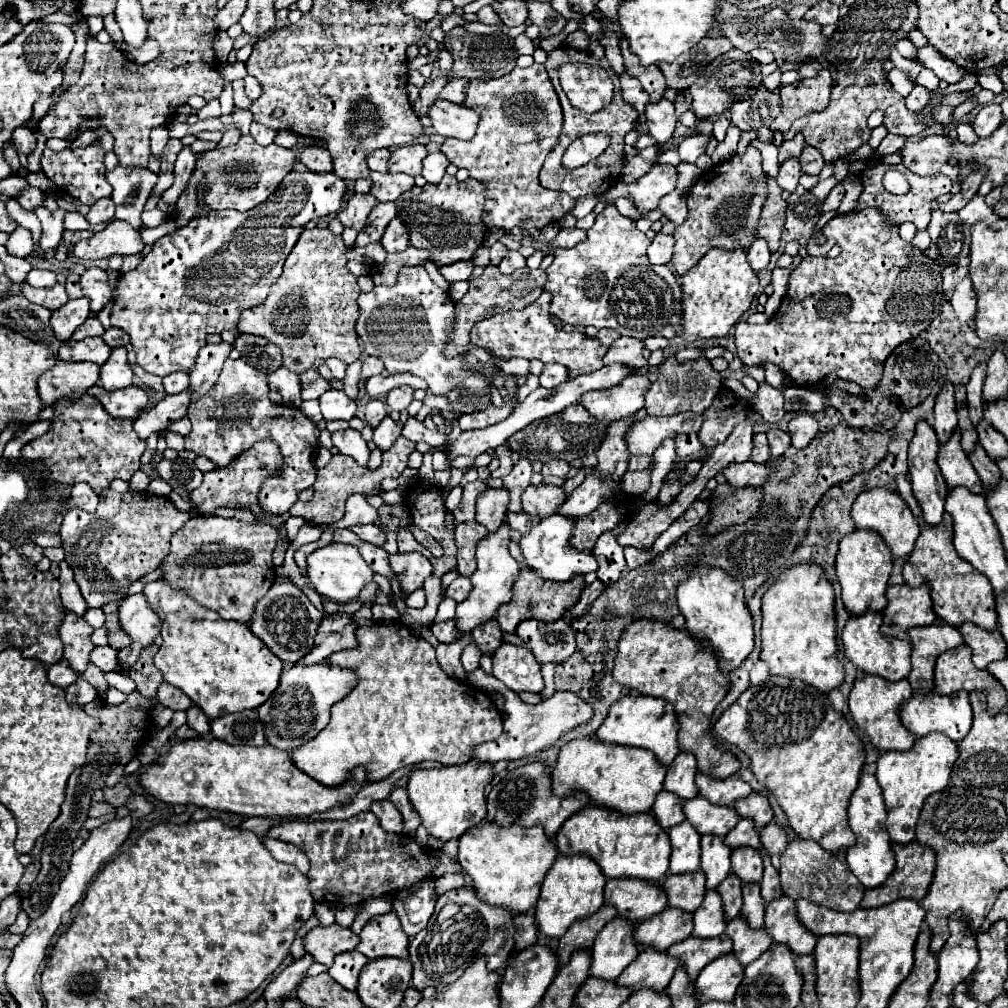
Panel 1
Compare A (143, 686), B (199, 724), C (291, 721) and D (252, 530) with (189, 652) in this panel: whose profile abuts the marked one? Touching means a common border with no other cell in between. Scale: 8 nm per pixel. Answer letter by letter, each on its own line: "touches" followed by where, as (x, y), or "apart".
A: touches (156, 666)
B: touches (202, 711)
C: touches (274, 690)
D: touches (201, 603)

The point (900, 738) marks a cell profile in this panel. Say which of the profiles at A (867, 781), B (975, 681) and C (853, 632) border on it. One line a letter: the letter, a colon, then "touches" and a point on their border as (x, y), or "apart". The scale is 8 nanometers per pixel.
A: apart
B: apart
C: touches (882, 676)

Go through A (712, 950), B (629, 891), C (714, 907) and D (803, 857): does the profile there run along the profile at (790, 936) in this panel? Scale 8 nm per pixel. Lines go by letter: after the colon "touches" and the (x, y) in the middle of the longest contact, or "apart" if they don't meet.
A: apart
B: apart
C: apart
D: touches (790, 897)

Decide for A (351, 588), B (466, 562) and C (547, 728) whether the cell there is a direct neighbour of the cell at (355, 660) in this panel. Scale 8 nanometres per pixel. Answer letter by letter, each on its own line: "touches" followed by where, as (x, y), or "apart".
A: apart
B: apart
C: touches (493, 739)

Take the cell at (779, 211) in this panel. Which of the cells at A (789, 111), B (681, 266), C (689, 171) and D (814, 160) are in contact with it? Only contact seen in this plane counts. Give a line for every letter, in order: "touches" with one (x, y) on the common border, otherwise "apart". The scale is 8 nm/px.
A: apart
B: touches (761, 211)
C: apart
D: apart

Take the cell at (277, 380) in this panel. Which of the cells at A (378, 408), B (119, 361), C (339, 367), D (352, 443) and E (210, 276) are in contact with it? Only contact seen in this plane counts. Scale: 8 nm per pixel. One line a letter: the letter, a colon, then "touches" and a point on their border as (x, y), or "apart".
A: apart
B: apart
C: apart
D: apart
E: apart

